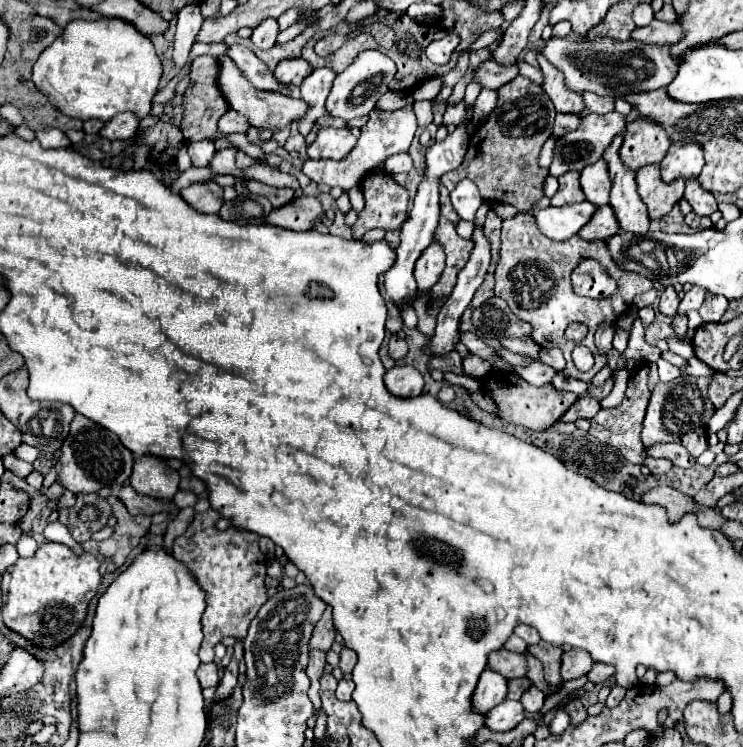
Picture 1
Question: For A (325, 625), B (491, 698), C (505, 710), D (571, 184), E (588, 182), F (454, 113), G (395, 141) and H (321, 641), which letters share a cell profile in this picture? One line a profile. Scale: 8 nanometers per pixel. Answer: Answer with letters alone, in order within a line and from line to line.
A H
B
C
D
E
F
G

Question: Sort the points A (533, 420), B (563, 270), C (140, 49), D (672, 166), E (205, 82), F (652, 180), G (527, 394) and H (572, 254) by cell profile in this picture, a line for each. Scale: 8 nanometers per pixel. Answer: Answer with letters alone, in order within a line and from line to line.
A G
B H
C
D
E
F

